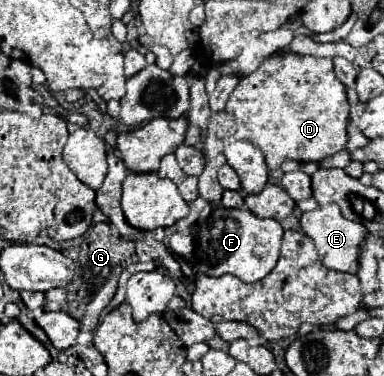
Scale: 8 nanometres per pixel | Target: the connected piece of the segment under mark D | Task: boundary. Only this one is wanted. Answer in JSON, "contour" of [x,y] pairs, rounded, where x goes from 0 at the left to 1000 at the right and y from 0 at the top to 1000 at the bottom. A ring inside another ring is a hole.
{"contour":[[[719,141],[698,152],[661,194],[630,205],[583,295],[615,322],[615,370],[641,370],[682,396],[703,449],[729,444],[740,423],[839,428],[901,391],[901,322],[911,274],[896,253],[896,226],[870,199],[865,157],[786,152],[766,141]]]}

